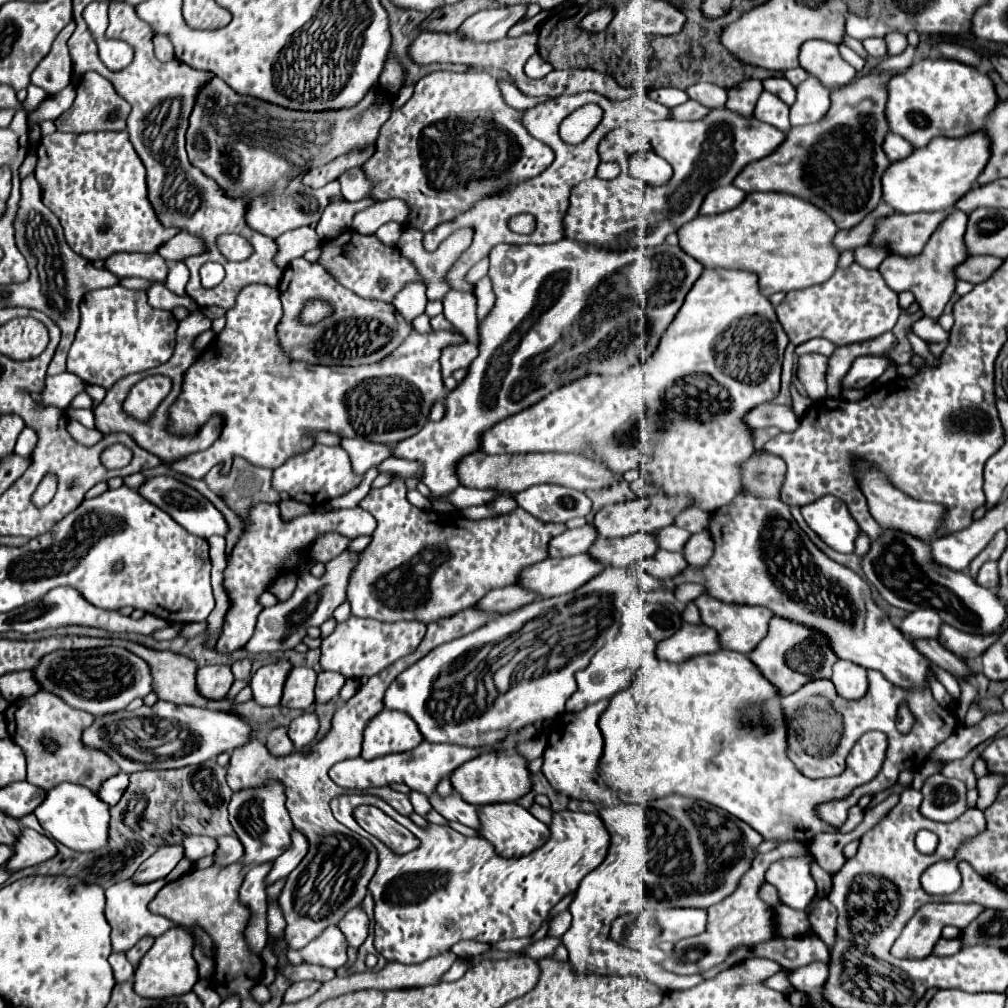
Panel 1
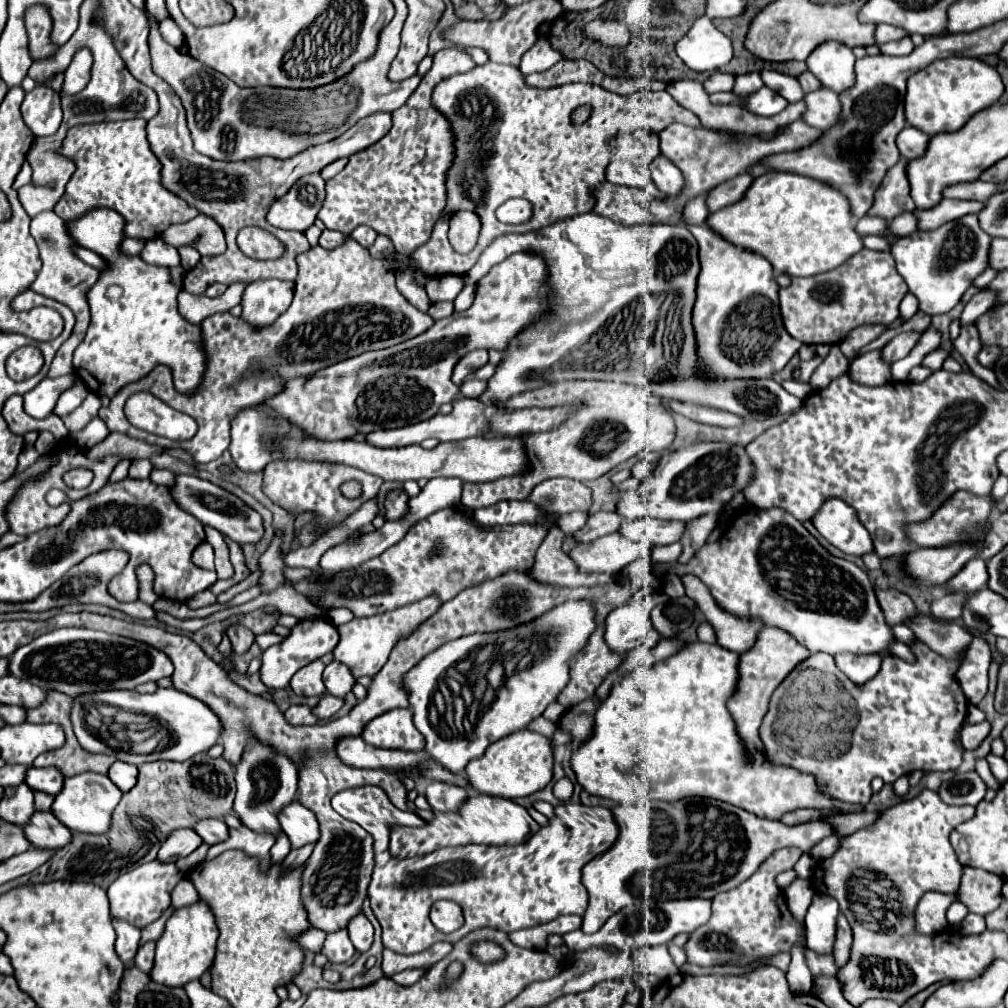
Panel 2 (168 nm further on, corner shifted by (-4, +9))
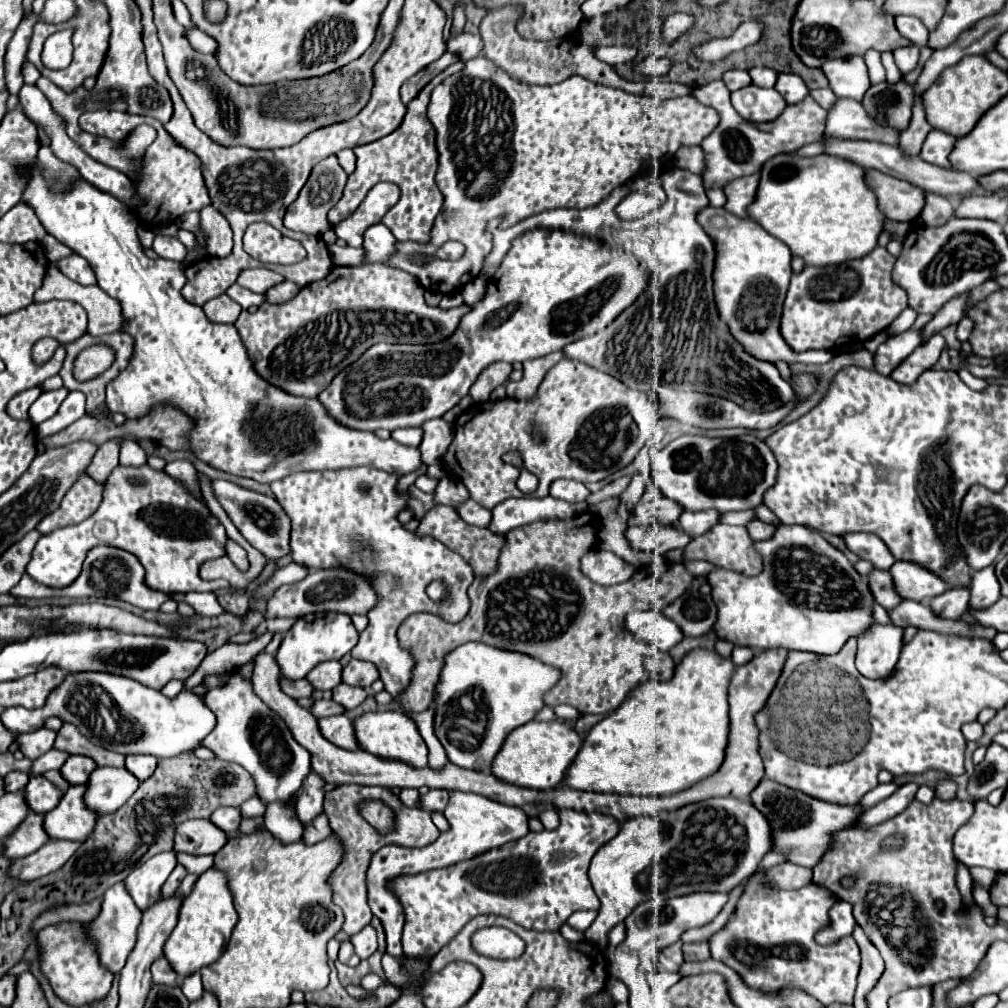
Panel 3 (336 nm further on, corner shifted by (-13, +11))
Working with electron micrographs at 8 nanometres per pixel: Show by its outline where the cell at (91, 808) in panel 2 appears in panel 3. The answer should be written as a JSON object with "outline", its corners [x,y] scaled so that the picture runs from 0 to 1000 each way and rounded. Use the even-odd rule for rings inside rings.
{"outline":[[[95,762],[85,776],[85,800],[101,808],[111,808],[135,786],[137,772],[125,766],[125,762]]]}

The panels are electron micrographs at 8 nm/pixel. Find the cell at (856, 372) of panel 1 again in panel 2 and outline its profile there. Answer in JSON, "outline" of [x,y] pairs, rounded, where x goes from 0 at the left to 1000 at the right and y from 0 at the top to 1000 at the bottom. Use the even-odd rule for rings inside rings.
{"outline":[[[894,329],[894,331],[890,331],[878,345],[874,345],[876,355],[880,359],[888,359],[888,357],[898,355],[908,345],[912,335],[914,335],[914,329]]]}

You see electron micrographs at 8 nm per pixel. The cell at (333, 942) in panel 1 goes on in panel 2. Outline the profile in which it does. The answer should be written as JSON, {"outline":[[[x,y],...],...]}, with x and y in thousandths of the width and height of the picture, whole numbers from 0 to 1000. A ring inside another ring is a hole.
{"outline":[[[336,923],[336,925],[324,927],[324,933],[322,933],[318,944],[326,950],[326,954],[344,954],[352,946],[350,937],[346,935],[344,923]]]}

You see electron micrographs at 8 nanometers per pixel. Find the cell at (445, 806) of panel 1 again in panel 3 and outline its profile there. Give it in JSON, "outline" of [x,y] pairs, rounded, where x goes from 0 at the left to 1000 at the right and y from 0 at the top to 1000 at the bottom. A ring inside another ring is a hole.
{"outline":[[[427,784],[423,790],[419,790],[419,800],[425,806],[429,806],[429,804],[440,806],[444,794],[446,794],[446,786],[444,784]]]}

